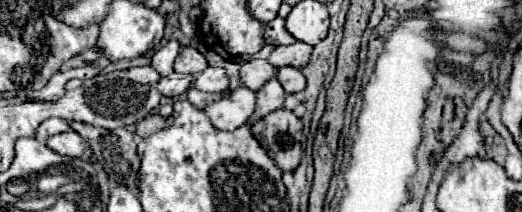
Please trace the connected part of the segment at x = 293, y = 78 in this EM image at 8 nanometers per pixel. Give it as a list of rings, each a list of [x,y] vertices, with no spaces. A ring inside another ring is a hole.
[[[281,67],[277,71],[277,79],[283,85],[285,93],[299,93],[305,89],[305,77],[297,67]]]

